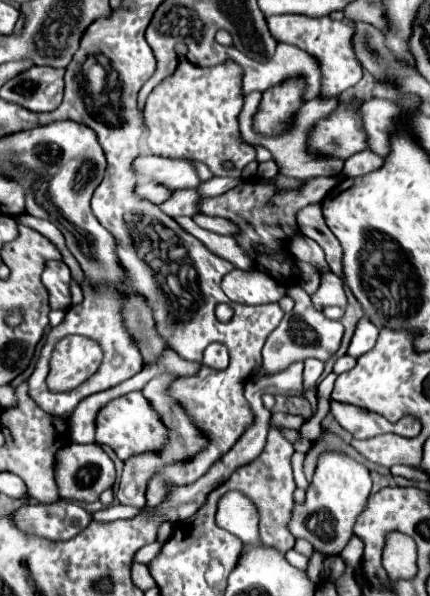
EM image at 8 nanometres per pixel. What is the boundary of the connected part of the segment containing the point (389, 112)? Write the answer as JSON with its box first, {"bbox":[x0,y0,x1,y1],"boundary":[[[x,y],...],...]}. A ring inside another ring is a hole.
{"bbox":[360,98,398,156],"boundary":[[[372,98],[372,100],[362,102],[360,114],[362,114],[366,134],[368,134],[368,148],[378,156],[388,154],[390,128],[394,124],[394,118],[398,116],[396,104],[390,100]]]}

